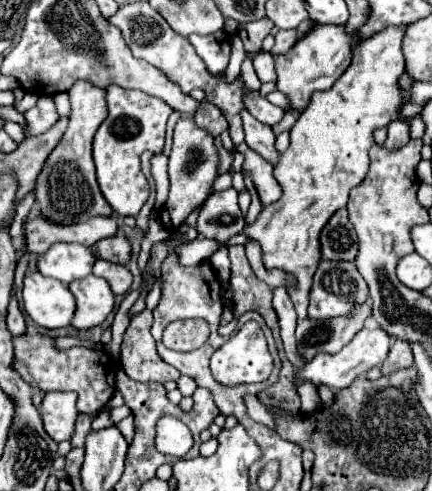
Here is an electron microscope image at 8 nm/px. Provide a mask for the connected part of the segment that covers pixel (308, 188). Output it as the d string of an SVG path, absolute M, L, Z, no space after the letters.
M390 27L358 43L344 75L328 91L312 95L310 105L290 131L290 147L274 169L274 177L282 187L280 201L264 207L256 223L242 231L262 245L266 269L278 267L298 279L298 287L288 289L298 321L308 317L308 291L320 261L320 231L334 211L346 207L350 189L366 177L368 153L376 143L374 129L388 125L398 111L398 77L406 67L402 55L404 31L404 27Z

